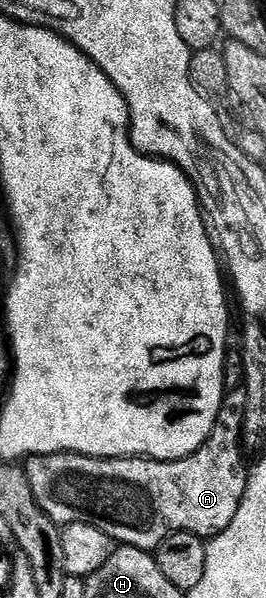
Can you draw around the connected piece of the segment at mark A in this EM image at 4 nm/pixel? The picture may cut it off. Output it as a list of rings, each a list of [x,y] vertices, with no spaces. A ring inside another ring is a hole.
[[[231,388],[222,398],[222,410],[218,412],[218,422],[214,424],[210,437],[191,457],[181,457],[179,461],[152,461],[148,457],[86,457],[82,453],[26,457],[24,468],[28,487],[32,487],[32,495],[36,495],[40,507],[55,525],[65,527],[72,523],[88,523],[100,527],[100,531],[118,545],[154,551],[173,533],[191,533],[203,539],[213,539],[225,531],[232,519],[236,519],[236,511],[244,499],[248,480],[247,454],[242,443],[245,406],[245,388]]]

